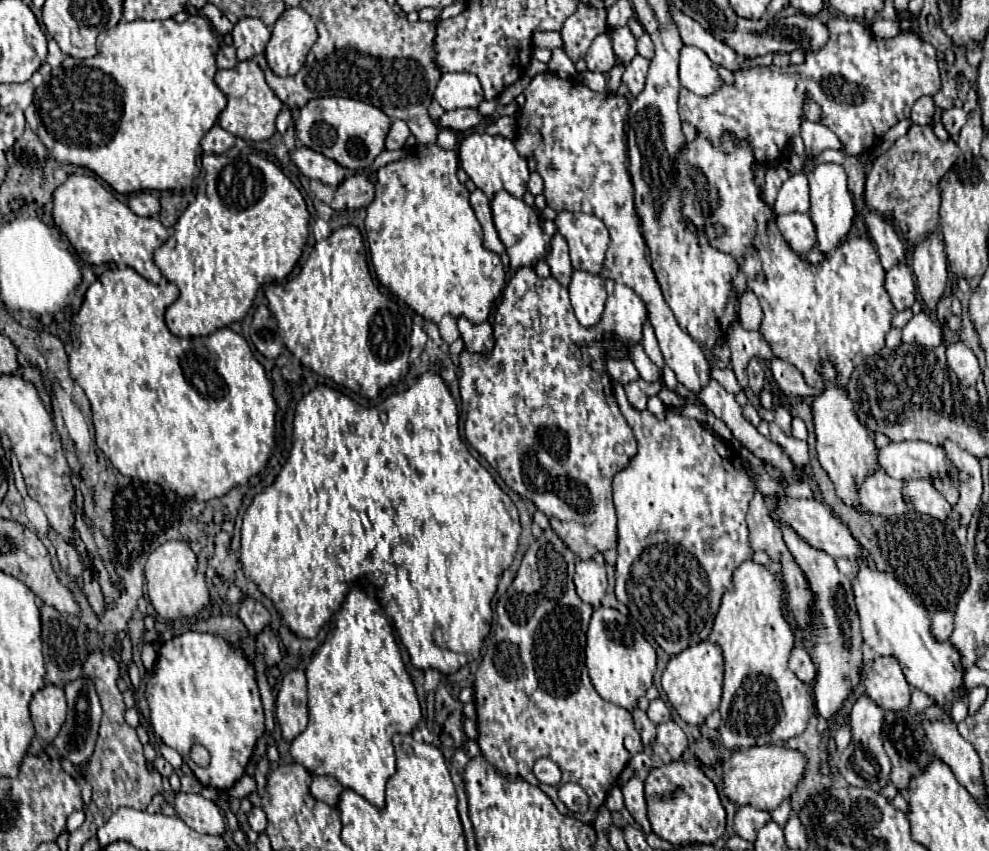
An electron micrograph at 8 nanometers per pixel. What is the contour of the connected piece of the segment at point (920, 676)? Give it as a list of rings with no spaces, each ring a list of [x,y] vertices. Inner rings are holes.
[[[864,566],[856,572],[852,580],[852,592],[864,644],[880,656],[894,654],[910,686],[928,694],[934,704],[950,710],[960,694],[966,692],[964,668],[958,664],[962,660],[962,654],[950,640],[936,640],[932,636],[930,612],[926,610],[926,606],[916,602],[894,574],[880,572],[874,566]]]

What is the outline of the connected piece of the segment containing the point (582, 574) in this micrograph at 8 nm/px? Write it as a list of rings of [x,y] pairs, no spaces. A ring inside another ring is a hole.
[[[594,558],[582,562],[578,560],[576,562],[576,574],[574,574],[574,584],[576,584],[576,592],[578,596],[592,604],[594,608],[600,606],[604,594],[606,594],[606,586],[608,586],[608,580],[606,580],[606,570],[604,566],[596,564]]]

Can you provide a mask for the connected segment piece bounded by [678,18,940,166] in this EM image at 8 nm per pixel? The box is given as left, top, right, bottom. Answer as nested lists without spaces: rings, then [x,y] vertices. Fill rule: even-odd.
[[[834,18],[828,22],[830,38],[824,48],[810,52],[802,64],[788,66],[754,66],[734,72],[734,84],[722,86],[710,96],[696,96],[686,88],[680,88],[680,118],[696,128],[712,146],[720,146],[724,136],[734,136],[738,146],[752,148],[758,164],[782,164],[788,158],[788,140],[800,136],[800,122],[804,116],[804,102],[812,100],[820,106],[820,124],[828,126],[844,144],[844,152],[858,156],[872,150],[888,128],[910,116],[914,102],[920,96],[934,96],[940,90],[940,72],[936,62],[936,50],[914,32],[902,32],[890,40],[878,40],[864,24],[850,18]]]

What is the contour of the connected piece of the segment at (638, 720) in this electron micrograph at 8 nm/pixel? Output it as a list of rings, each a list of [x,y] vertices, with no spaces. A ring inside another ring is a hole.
[[[634,708],[634,710],[632,710],[632,716],[634,716],[636,730],[638,730],[638,734],[642,736],[644,750],[650,752],[650,746],[652,746],[652,742],[654,742],[654,738],[656,738],[656,724],[654,724],[654,722],[646,716],[646,712],[640,710],[640,708]]]

